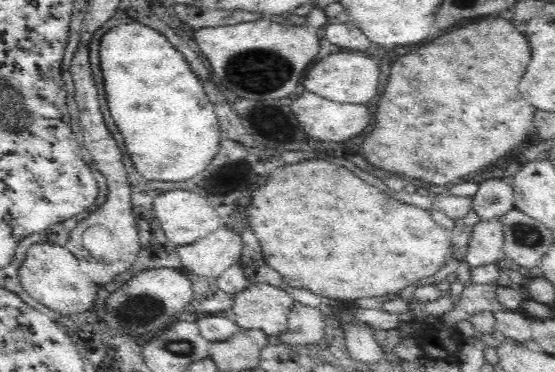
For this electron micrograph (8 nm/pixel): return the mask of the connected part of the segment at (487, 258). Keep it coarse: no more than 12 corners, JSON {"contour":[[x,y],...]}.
{"contour":[[500,217],[475,224],[466,254],[472,267],[504,257]]}

